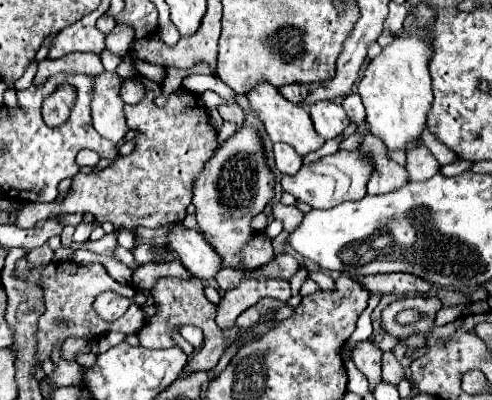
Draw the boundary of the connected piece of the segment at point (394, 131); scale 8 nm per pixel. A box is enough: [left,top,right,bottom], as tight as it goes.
[359,34,433,150]

